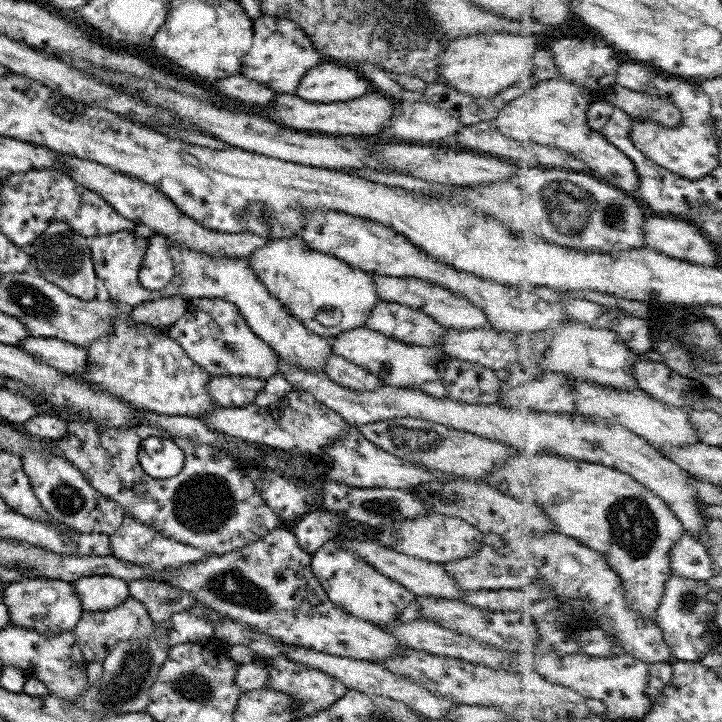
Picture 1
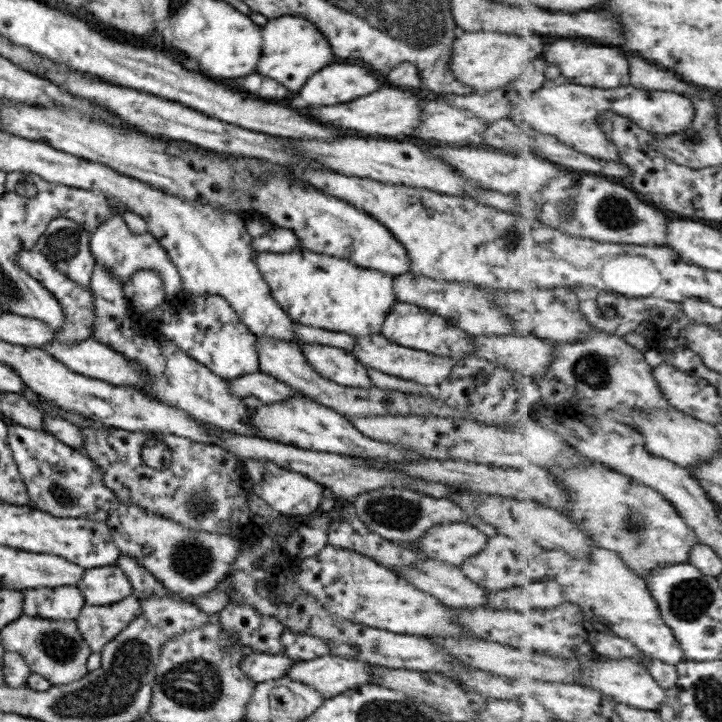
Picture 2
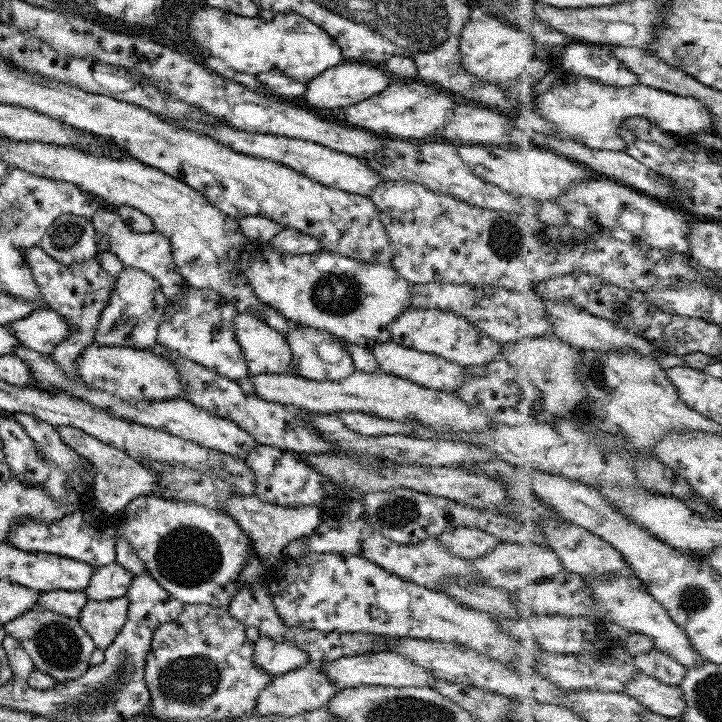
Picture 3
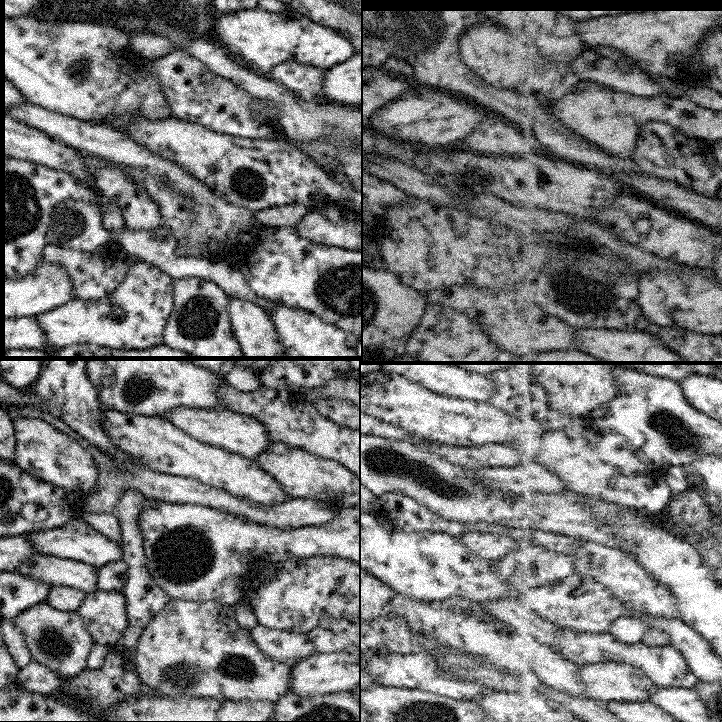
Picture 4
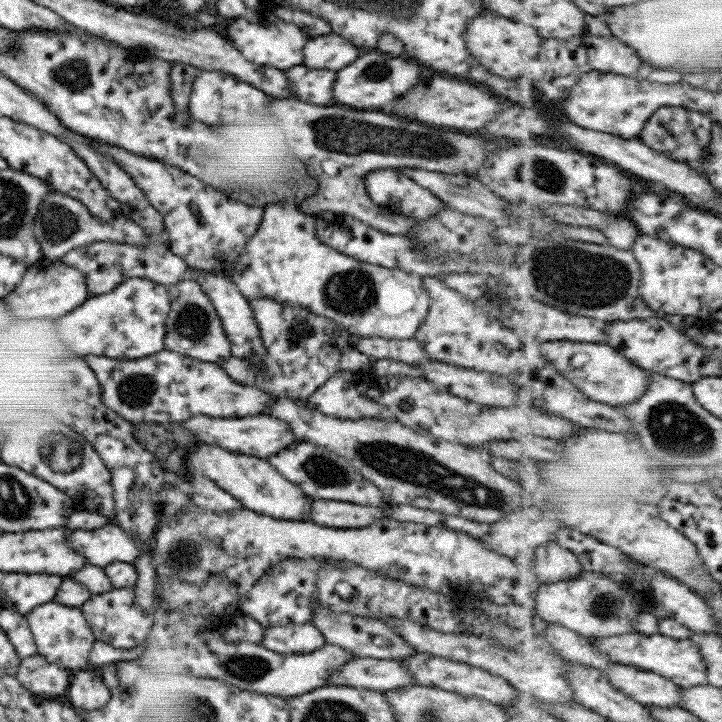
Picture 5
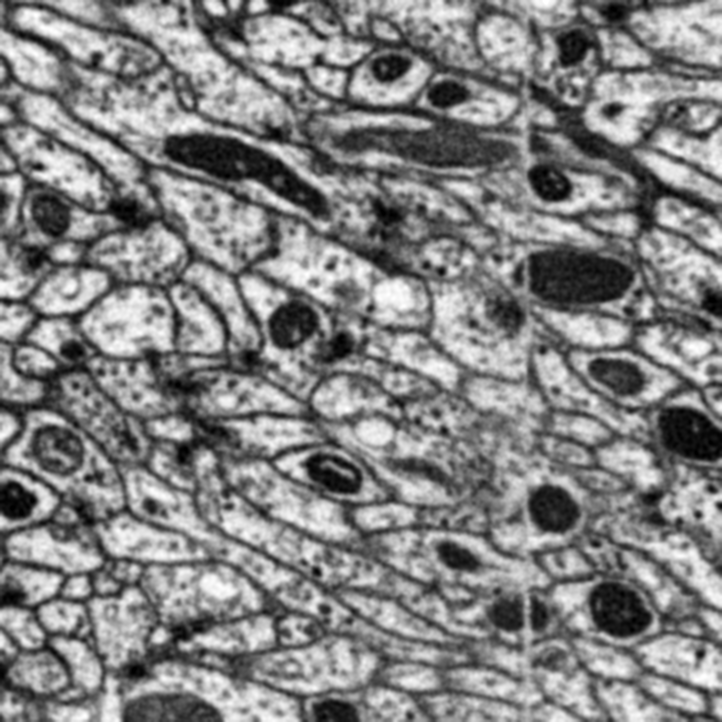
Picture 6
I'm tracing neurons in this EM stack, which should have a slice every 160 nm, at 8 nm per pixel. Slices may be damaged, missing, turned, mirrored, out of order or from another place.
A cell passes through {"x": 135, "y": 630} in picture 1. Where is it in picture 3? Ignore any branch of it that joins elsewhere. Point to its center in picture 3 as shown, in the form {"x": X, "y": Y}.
{"x": 102, "y": 621}

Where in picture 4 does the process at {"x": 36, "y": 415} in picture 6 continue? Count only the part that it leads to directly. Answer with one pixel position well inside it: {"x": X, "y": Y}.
{"x": 40, "y": 451}

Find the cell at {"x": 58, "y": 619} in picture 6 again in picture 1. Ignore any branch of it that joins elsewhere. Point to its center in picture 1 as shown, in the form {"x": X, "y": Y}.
{"x": 57, "y": 661}

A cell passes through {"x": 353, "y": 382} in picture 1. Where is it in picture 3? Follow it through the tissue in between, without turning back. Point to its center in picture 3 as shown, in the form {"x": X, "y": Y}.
{"x": 317, "y": 356}

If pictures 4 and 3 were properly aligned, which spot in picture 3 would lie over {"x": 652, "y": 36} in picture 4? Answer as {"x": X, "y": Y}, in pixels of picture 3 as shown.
{"x": 650, "y": 26}

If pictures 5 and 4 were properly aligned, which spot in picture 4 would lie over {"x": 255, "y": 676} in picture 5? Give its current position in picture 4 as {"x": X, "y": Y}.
{"x": 252, "y": 675}

